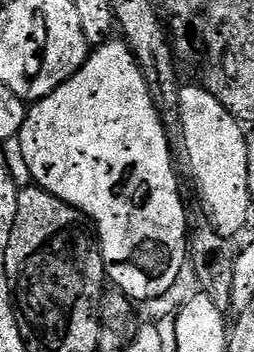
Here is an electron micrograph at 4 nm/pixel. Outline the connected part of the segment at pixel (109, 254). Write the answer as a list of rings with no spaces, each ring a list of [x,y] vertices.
[[[112,38],[105,44],[100,44],[88,55],[87,61],[69,78],[66,84],[57,86],[53,94],[45,98],[34,101],[27,109],[27,117],[21,126],[17,137],[19,152],[23,155],[23,164],[27,167],[27,172],[32,176],[34,183],[40,188],[44,188],[49,194],[64,200],[69,206],[73,206],[77,211],[83,213],[88,221],[93,225],[99,241],[99,249],[103,252],[103,269],[107,271],[107,280],[110,281],[118,291],[122,292],[128,300],[138,302],[138,300],[155,300],[158,296],[163,296],[179,280],[179,275],[183,272],[183,264],[189,260],[189,227],[187,228],[187,212],[183,209],[183,196],[179,193],[179,180],[175,177],[175,168],[171,165],[171,144],[169,133],[163,126],[163,120],[157,114],[153,106],[153,98],[149,94],[149,86],[137,66],[131,47],[122,39]]]

